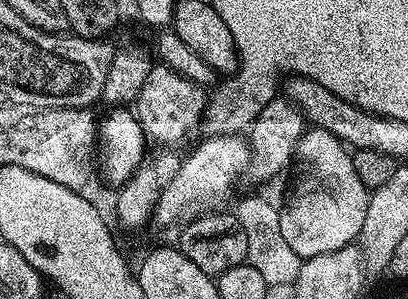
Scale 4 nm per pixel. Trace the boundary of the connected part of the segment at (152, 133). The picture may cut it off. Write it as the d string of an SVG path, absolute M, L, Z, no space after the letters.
M155 65L149 77L145 77L145 85L141 85L141 93L135 98L133 111L148 140L156 139L167 147L175 147L185 142L195 130L200 130L204 106L204 88L181 77L171 67Z

